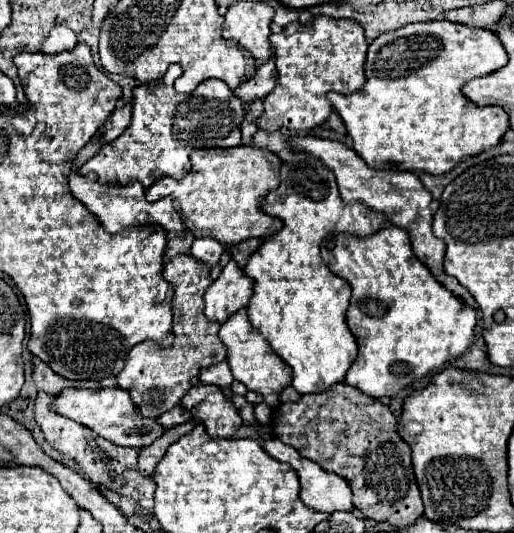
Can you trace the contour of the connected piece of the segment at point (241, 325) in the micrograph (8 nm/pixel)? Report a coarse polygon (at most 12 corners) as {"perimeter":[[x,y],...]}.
{"perimeter":[[220,325],[234,379],[274,407],[292,369],[250,325]]}

